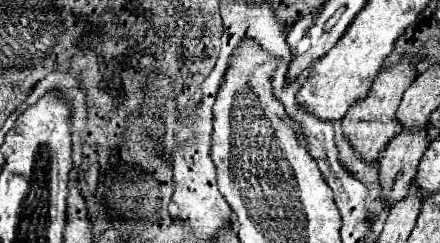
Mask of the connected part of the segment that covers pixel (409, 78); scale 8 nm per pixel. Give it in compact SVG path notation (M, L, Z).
M402 57L400 63L392 65L390 69L382 69L378 73L378 77L372 83L370 93L358 101L356 105L352 105L352 109L348 111L348 115L342 121L342 135L350 141L350 145L354 147L354 151L366 161L372 163L380 157L380 151L390 143L392 137L396 137L396 133L400 133L400 125L396 125L396 109L402 101L404 91L408 89L408 85L414 81L416 77L416 69L414 69L414 59L412 57Z

